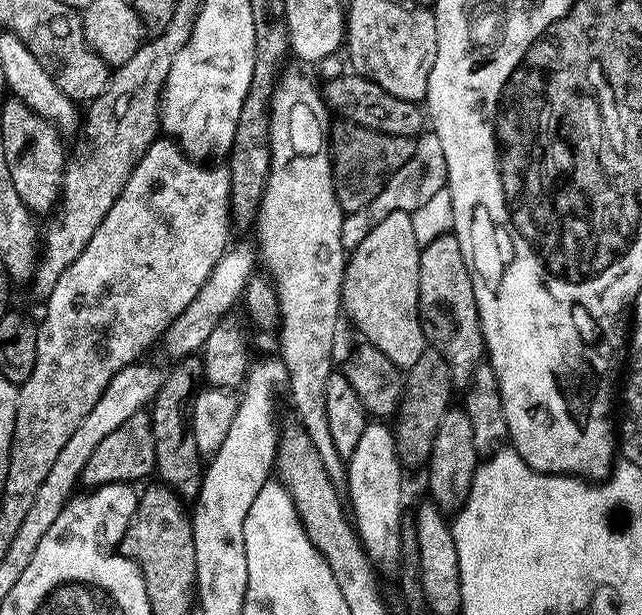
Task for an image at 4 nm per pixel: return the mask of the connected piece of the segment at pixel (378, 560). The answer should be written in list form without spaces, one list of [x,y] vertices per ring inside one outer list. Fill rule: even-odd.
[[[370,422],[362,430],[362,438],[352,456],[347,457],[348,486],[347,499],[354,526],[369,560],[377,569],[395,569],[400,562],[400,503],[404,492],[400,489],[402,465],[396,452],[396,438],[391,427],[384,422]]]

